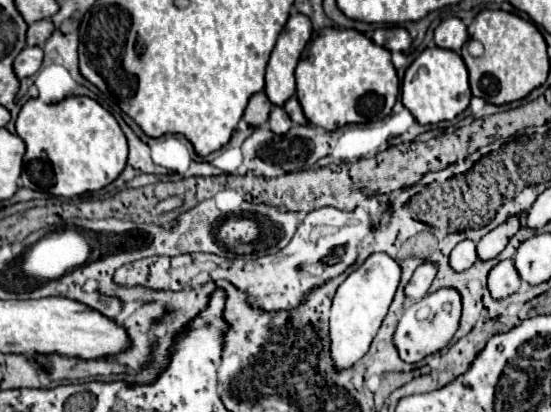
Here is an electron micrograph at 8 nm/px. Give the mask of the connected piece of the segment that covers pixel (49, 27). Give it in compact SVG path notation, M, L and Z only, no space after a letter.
M42 19L30 25L28 29L28 45L38 45L44 47L46 39L54 33L54 23L50 19Z

